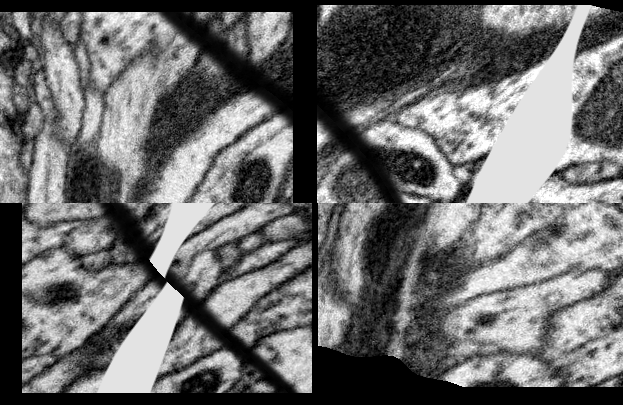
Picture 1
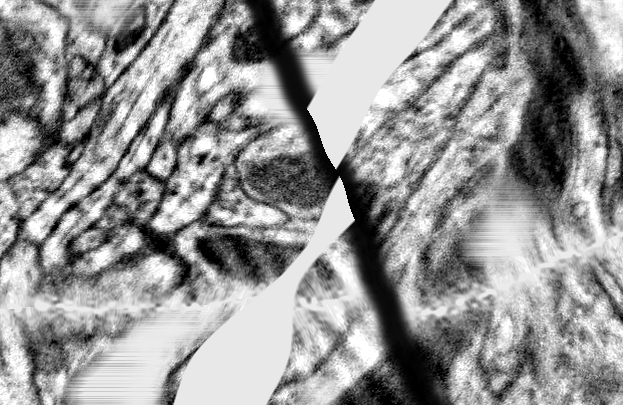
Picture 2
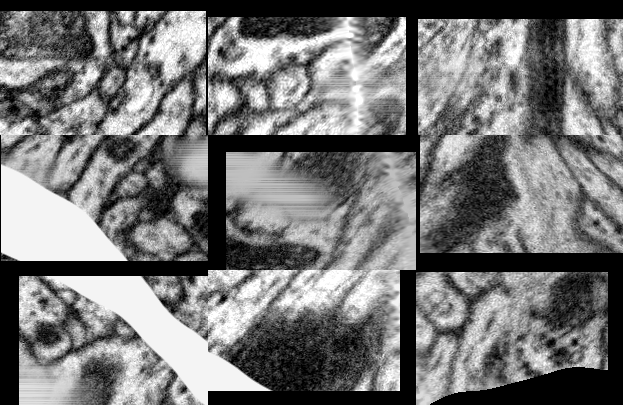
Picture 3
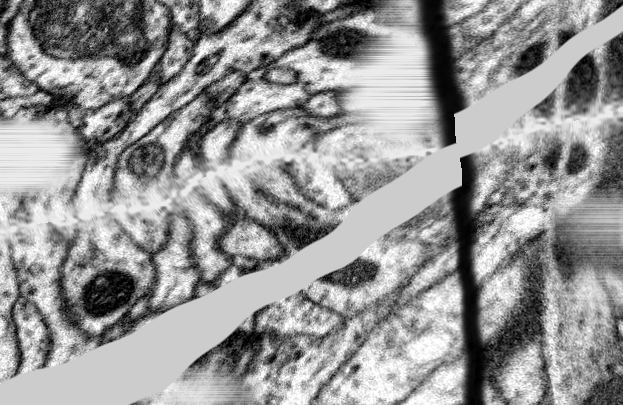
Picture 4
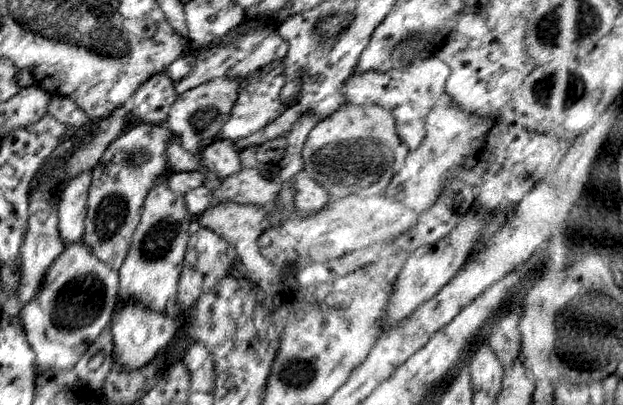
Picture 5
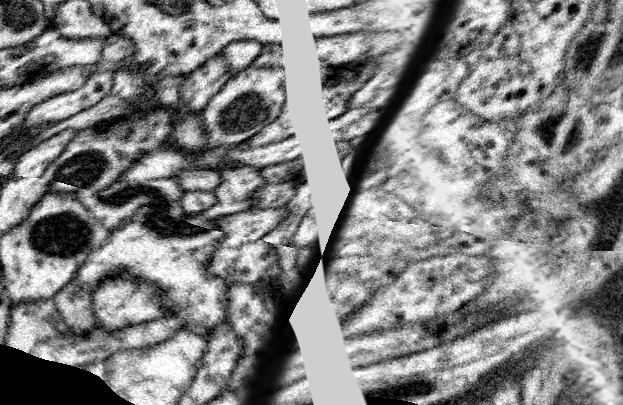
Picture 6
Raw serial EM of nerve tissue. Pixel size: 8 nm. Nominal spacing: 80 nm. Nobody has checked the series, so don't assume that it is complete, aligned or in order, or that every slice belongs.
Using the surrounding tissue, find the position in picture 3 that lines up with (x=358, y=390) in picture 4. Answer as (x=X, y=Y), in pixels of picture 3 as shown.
(x=284, y=324)

